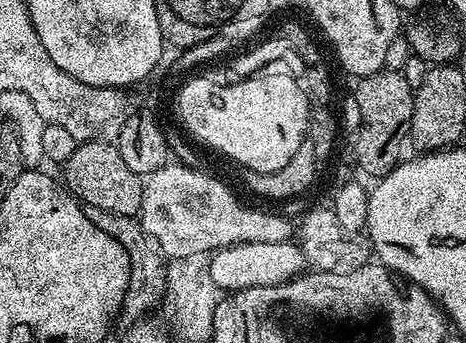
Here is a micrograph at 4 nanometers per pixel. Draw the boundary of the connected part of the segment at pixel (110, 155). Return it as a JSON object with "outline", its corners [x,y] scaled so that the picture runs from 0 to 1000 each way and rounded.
{"outline":[[[189,408],[167,431],[137,481],[137,536],[178,598],[195,595],[225,618],[294,633],[303,612],[307,516],[290,507],[258,461],[251,417],[234,408]]]}

